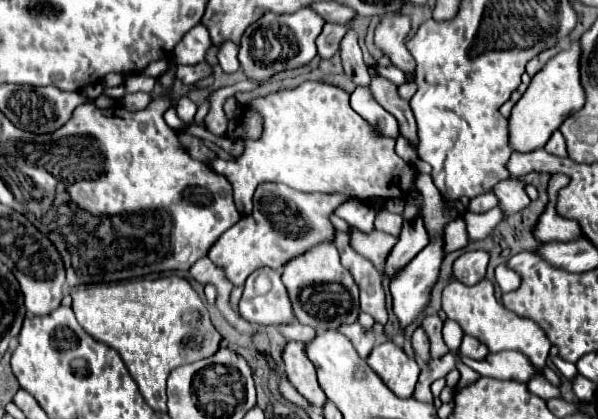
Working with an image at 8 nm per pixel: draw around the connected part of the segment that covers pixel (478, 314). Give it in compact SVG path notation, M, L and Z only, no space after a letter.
M484 278L474 286L464 286L458 280L452 280L444 292L442 292L442 310L446 312L446 316L454 322L460 324L464 334L470 334L474 338L478 338L480 342L484 342L490 352L500 352L500 350L518 350L522 354L528 356L528 360L532 362L532 366L536 368L534 376L528 382L528 388L532 390L532 394L550 400L550 398L558 398L560 390L556 386L552 386L544 376L542 376L542 368L546 366L548 360L548 352L550 352L550 340L546 336L546 332L530 318L522 318L516 316L512 310L506 310L494 296L494 285L488 279Z

